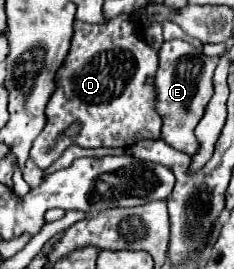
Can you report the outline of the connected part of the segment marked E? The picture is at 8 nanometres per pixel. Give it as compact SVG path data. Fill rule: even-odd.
M169 40L163 42L159 50L159 68L157 68L157 112L163 118L161 138L169 146L189 156L199 152L199 140L195 136L195 126L205 114L205 108L213 96L213 72L217 64L215 60L207 58L201 50L193 48L189 42L183 40Z

